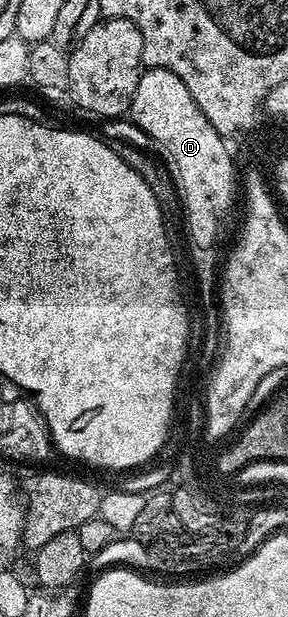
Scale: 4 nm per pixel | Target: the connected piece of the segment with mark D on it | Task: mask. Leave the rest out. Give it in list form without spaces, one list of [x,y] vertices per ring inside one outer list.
[[[147,67],[140,74],[129,118],[144,131],[153,147],[155,143],[158,158],[175,184],[180,201],[187,198],[181,210],[189,216],[189,231],[195,235],[197,248],[197,269],[207,281],[211,243],[217,241],[217,217],[227,215],[231,202],[237,199],[237,163],[231,160],[228,140],[201,113],[197,101],[193,101],[193,93],[185,89],[185,81],[177,73],[169,73],[169,69]]]

